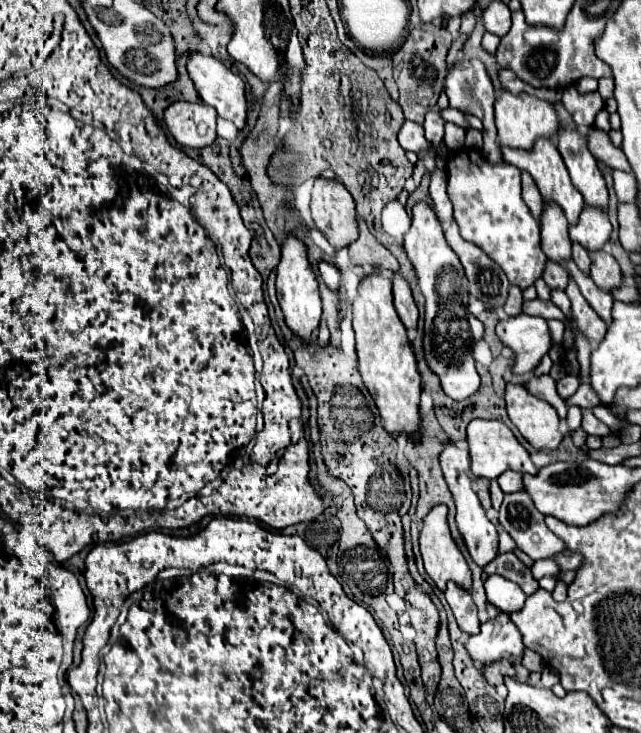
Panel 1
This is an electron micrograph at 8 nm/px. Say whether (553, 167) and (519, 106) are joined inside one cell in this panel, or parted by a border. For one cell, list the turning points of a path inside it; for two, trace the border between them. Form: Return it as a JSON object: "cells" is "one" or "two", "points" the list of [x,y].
{"cells":"two","points":[[501,147],[520,148],[530,152],[532,151],[532,149],[534,149],[536,141],[542,140],[543,138],[552,139]]}

